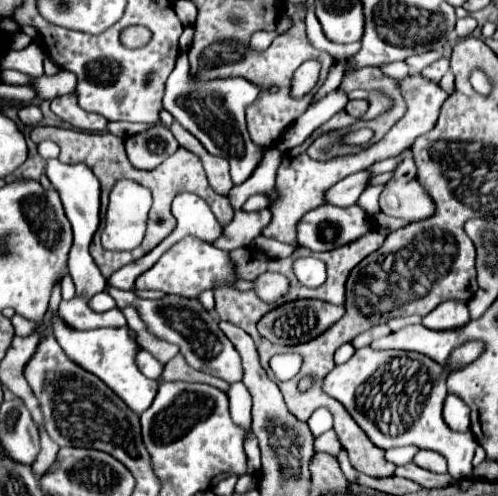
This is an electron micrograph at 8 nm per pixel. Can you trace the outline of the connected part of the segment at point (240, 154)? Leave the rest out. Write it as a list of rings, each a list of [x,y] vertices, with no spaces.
[[[185,52],[180,53],[176,62],[174,71],[166,81],[164,109],[170,111],[172,117],[206,147],[206,151],[210,151],[210,143],[226,143],[232,183],[244,183],[262,157],[262,147],[250,141],[244,121],[244,109],[260,95],[260,89],[246,79],[216,79],[198,83],[190,77],[189,61]]]

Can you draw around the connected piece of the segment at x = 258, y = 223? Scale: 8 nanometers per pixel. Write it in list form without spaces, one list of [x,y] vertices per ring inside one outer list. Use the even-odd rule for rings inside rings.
[[[268,208],[262,211],[236,211],[234,219],[230,225],[224,227],[222,235],[214,241],[214,247],[224,249],[224,251],[232,251],[236,247],[248,247],[258,235],[260,231],[268,225],[272,214]]]

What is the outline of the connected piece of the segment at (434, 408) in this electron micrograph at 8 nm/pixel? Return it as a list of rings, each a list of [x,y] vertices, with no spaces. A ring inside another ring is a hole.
[[[366,347],[356,351],[344,365],[330,371],[322,381],[322,391],[338,399],[378,447],[392,449],[402,445],[418,445],[420,449],[432,449],[446,457],[448,473],[452,477],[472,477],[472,459],[478,441],[472,433],[450,431],[444,423],[442,401],[446,397],[446,371],[428,357],[410,351],[374,351]],[[410,399],[412,411],[408,407]]]

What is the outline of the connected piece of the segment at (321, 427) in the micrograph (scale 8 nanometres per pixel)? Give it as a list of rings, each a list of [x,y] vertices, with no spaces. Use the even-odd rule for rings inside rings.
[[[318,409],[310,419],[308,419],[308,425],[312,429],[312,433],[318,437],[322,435],[324,431],[332,429],[332,413],[328,409]]]

